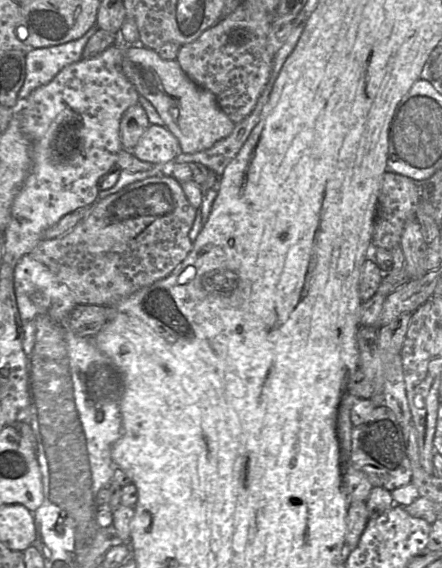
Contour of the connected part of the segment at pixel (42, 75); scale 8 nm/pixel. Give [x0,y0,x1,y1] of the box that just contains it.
[19,25,97,99]

